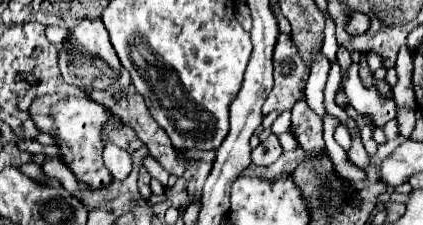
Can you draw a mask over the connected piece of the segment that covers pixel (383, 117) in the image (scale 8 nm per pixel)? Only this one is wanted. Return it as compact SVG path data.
M353 64L349 68L349 76L347 76L347 84L345 84L345 94L349 98L349 104L357 112L373 116L373 120L377 120L377 124L383 126L385 122L389 122L397 114L395 100L383 96L374 86L371 88L363 86L357 70L359 70L357 64Z

